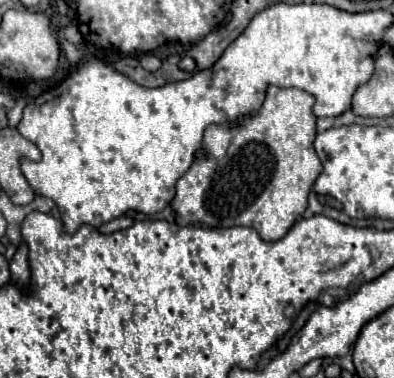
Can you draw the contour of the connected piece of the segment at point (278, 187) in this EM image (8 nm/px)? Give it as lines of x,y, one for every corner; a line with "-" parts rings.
268,87
258,115
236,127
210,125
194,165
178,179
172,209
178,225
252,227
262,241
278,241
306,209
310,187
322,171
314,153
314,97
300,89

